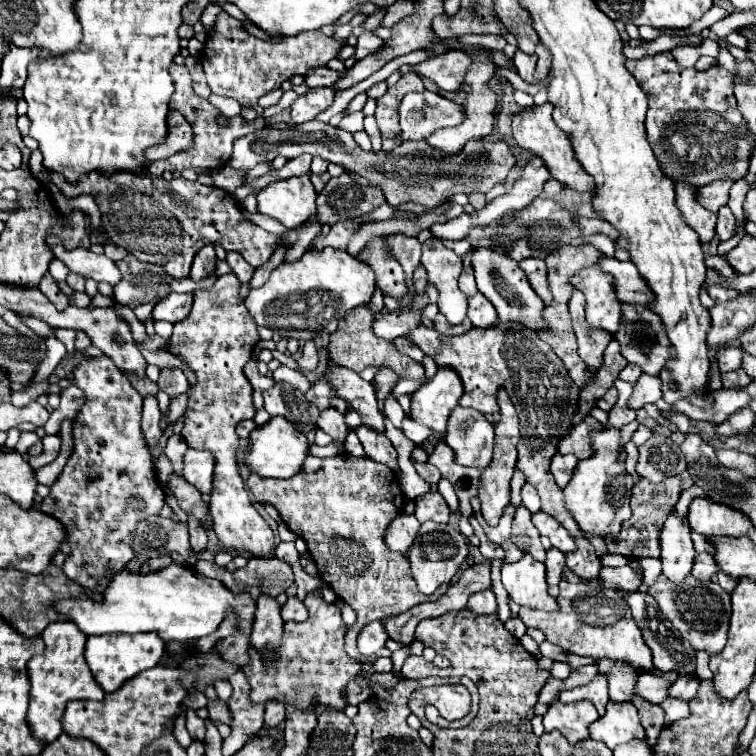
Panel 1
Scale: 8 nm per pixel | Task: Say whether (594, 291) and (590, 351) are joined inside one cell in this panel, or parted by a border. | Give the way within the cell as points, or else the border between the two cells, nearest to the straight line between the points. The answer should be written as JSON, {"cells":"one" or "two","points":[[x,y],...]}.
{"cells":"two","points":[[574,289],[579,289],[585,295],[586,304],[584,307],[584,311],[586,314],[587,322],[596,329],[603,329],[613,334]]}

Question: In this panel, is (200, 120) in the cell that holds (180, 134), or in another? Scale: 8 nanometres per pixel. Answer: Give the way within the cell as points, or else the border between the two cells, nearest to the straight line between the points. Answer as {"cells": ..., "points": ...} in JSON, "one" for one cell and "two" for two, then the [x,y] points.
{"cells":"two","points":[[153,163],[158,159],[170,158],[179,152],[189,151],[195,145],[193,128],[185,116],[183,116],[183,113],[178,110],[170,110]]}

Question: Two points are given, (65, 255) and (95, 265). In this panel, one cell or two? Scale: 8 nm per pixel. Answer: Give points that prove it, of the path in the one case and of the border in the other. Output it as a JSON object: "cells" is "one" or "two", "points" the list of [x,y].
{"cells":"one","points":[[80,261]]}

